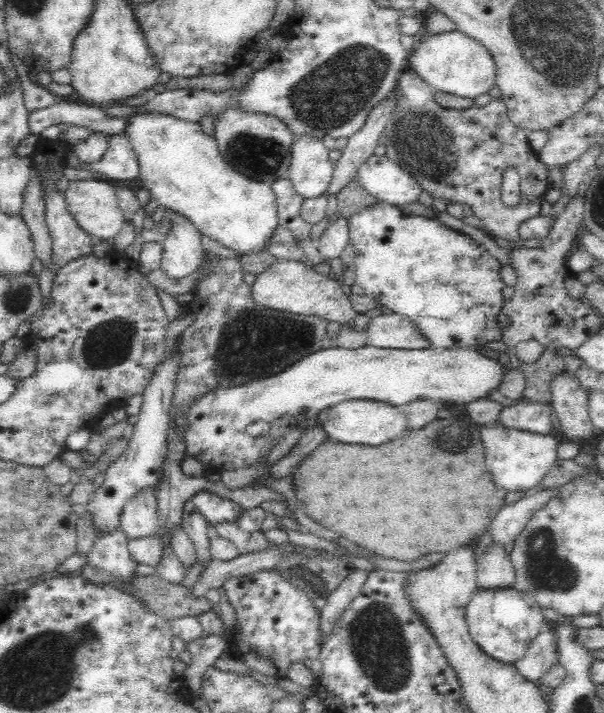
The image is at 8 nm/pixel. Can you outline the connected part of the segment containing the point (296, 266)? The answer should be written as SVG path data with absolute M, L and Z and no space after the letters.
M278 259L260 274L251 286L252 299L258 307L288 311L306 316L321 316L326 320L350 324L357 315L350 299L344 294L337 278L311 269L302 261Z

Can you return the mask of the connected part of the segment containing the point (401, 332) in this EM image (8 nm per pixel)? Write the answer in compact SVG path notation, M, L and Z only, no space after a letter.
M380 314L370 319L366 342L378 348L423 349L430 342L418 327L402 315Z

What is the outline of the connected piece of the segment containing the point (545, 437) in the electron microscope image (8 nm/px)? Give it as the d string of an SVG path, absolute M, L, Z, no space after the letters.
M498 423L478 427L484 442L486 469L490 471L496 484L507 492L528 492L535 488L557 460L559 442L550 434L516 430Z

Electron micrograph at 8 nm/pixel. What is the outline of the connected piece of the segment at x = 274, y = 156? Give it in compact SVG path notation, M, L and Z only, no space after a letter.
M226 107L214 120L212 136L219 152L228 164L252 180L272 184L280 178L291 163L294 134L286 123L272 115L248 112L240 107Z

